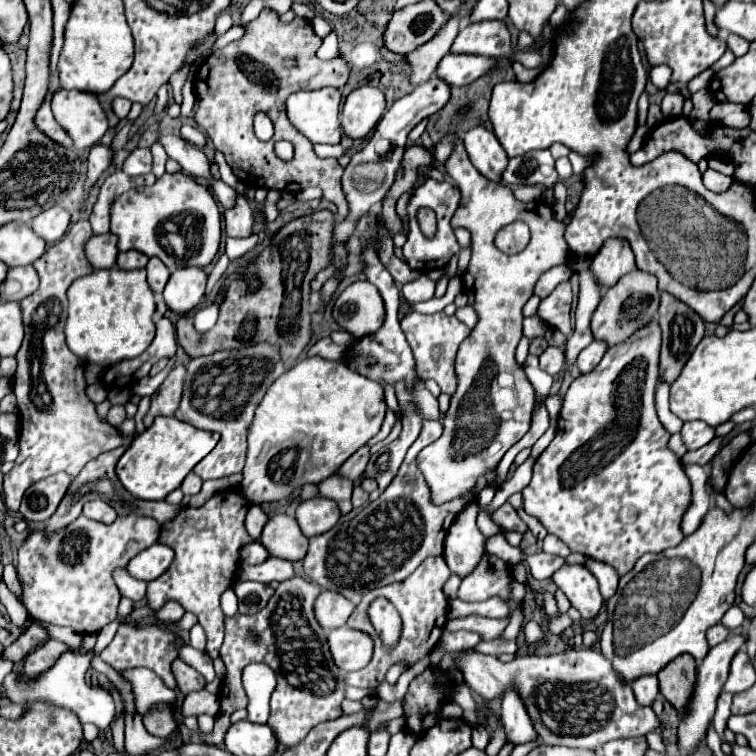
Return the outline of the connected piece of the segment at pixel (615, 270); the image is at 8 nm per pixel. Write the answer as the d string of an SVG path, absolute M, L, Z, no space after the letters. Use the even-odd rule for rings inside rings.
M623 238L605 240L601 252L593 256L593 264L591 264L595 278L605 288L613 286L623 274L631 272L633 268L635 268L635 254L627 244L627 240Z

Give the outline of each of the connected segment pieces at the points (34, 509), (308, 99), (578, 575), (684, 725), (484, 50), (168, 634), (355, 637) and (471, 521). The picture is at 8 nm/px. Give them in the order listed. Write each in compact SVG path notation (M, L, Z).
M65 472L53 474L45 480L31 484L31 488L27 488L21 508L19 508L21 516L29 522L45 522L47 516L51 516L55 512L55 508L59 506L69 484L71 484L71 476L67 476Z
M337 88L295 92L287 100L287 116L291 124L311 142L339 144L339 102L341 92Z
M563 564L551 580L557 584L559 590L571 600L573 608L581 612L583 618L591 620L603 606L603 596L599 592L599 584L595 576L583 564Z
M731 634L727 640L723 640L721 644L713 646L709 650L709 654L705 656L705 660L699 664L695 692L693 692L693 696L689 700L687 712L683 714L683 722L679 726L679 748L681 748L681 752L691 752L691 750L695 750L705 740L707 726L711 724L713 714L715 714L717 696L721 694L721 688L723 688L723 684L727 680L727 674L729 674L729 664L733 660L735 652L739 652L739 648L745 646L745 642L747 642L747 636L745 634Z
M487 20L487 22L477 22L477 24L467 24L465 28L461 28L459 30L459 34L457 34L457 38L453 40L453 44L451 44L451 50L449 50L451 54L475 54L475 56L513 56L513 58L517 58L515 54L513 54L513 50L511 50L511 36L509 36L509 30L507 30L507 26L505 26L505 22L497 22L497 20Z
M121 624L113 642L101 652L101 658L111 664L115 670L129 670L129 668L149 668L153 670L169 688L175 688L177 682L169 670L169 658L177 658L179 648L183 646L183 640L171 632L169 628L161 624L143 624L143 626L131 626Z
M341 626L327 634L327 642L331 648L331 656L343 672L355 672L365 668L373 654L373 640L353 628Z
M471 502L457 516L449 534L445 538L445 562L451 572L457 572L465 578L483 556L483 534L479 532L475 518L479 512L479 504Z

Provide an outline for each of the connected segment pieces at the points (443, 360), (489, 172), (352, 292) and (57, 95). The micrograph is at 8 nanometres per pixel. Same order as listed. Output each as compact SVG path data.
M407 312L407 316L401 320L401 328L407 336L407 342L413 350L415 356L415 370L417 376L421 376L423 380L431 378L439 384L441 392L445 394L453 394L457 388L457 376L455 376L455 354L459 344L471 334L471 328L467 328L461 320L457 320L457 316L447 316L445 312L437 312L437 314L419 314L419 312Z
M475 126L463 136L463 144L469 152L473 166L489 180L499 182L501 172L507 168L509 156L499 140L493 136L493 132L485 126Z
M359 280L339 294L333 306L333 316L341 328L359 338L381 328L385 304L379 290L371 282Z
M65 88L53 90L51 110L55 120L71 136L77 150L91 148L107 132L107 116L97 102L97 96L89 92L71 92Z

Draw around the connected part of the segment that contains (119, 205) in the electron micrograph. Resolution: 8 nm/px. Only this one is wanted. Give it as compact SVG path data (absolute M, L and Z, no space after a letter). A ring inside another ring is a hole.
M177 172L177 174L163 174L153 186L139 186L133 188L117 198L113 198L111 202L111 232L119 238L117 248L121 252L125 250L139 250L145 256L153 258L157 256L169 270L175 270L179 264L173 256L169 256L157 240L157 226L159 222L181 214L181 212L191 212L193 216L199 216L201 220L201 248L199 254L189 258L189 266L199 266L205 268L213 262L217 250L219 250L219 242L221 242L221 214L219 214L219 206L211 194L211 190L207 186L197 184L191 176Z

